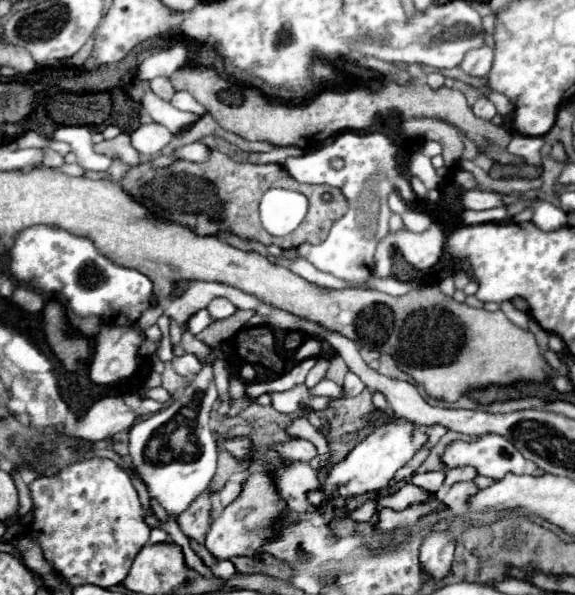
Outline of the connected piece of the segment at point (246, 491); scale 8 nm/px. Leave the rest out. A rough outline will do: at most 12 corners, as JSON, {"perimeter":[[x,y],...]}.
{"perimeter":[[270,471],[212,513],[206,547],[218,559],[262,555],[288,515]]}

